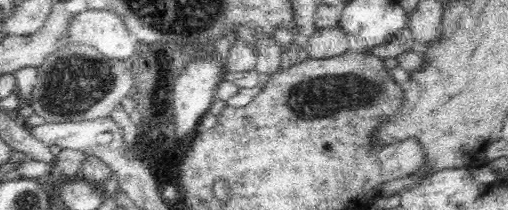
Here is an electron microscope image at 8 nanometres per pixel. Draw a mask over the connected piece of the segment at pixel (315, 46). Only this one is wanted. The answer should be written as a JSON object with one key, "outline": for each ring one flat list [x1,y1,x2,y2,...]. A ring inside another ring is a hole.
{"outline":[[338,25,331,28,316,30,306,45,306,51,310,59,328,59,342,55,349,51,355,42]]}

